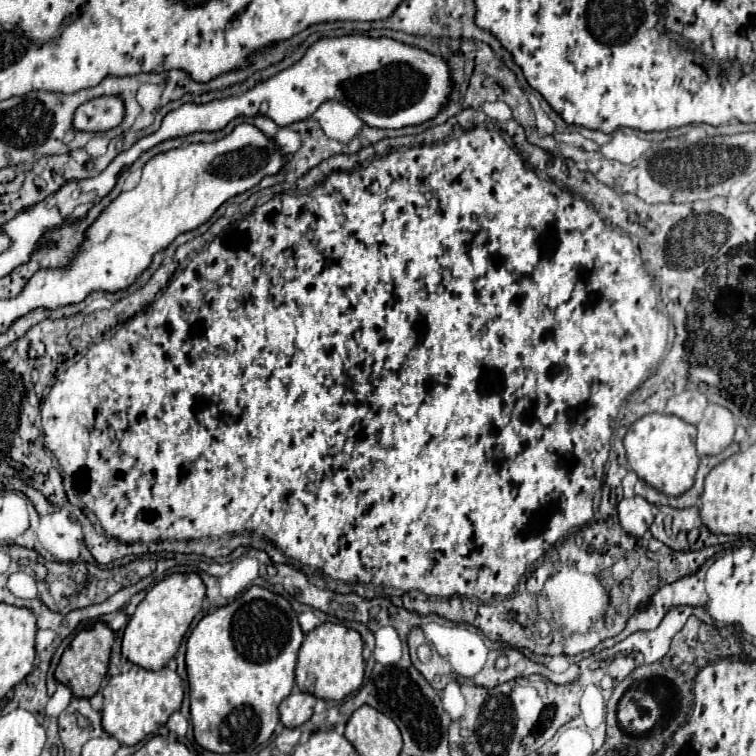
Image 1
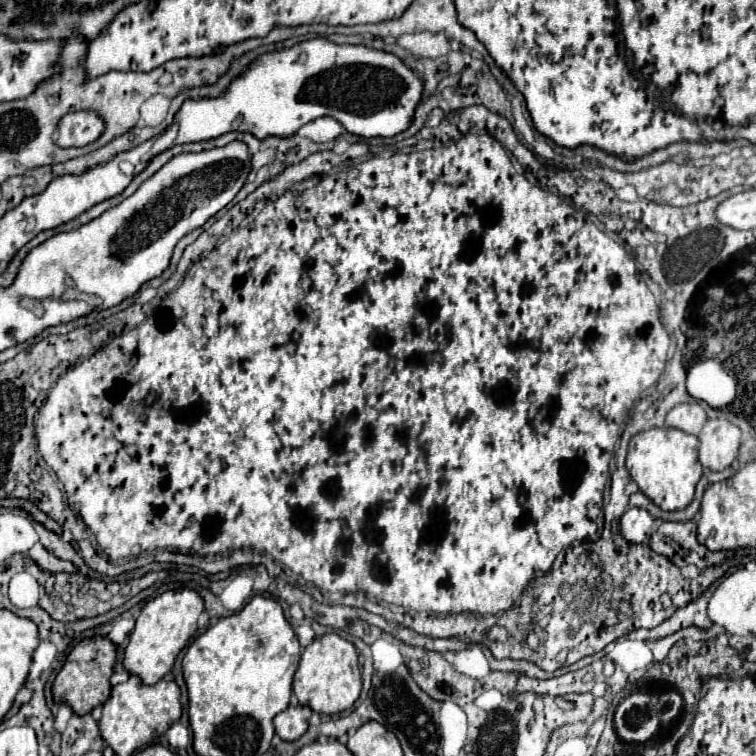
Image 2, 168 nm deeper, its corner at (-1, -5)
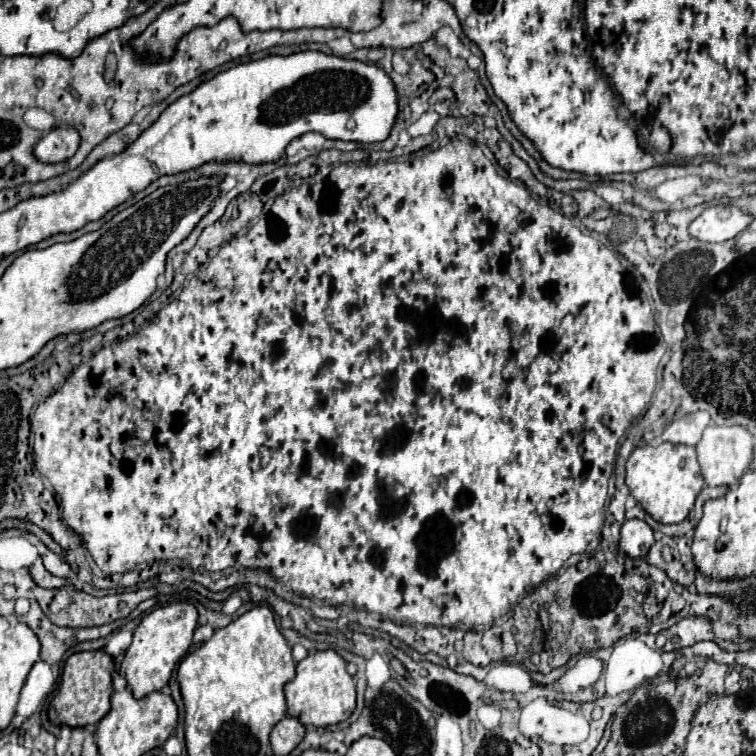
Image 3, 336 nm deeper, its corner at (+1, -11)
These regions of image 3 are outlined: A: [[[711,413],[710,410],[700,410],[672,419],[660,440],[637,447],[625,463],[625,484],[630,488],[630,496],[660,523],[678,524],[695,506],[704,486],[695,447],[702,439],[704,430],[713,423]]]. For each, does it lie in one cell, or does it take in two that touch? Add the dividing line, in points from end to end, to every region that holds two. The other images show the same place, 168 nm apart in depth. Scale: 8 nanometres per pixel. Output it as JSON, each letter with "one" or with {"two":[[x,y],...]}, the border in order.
{"A":{"two":[[660,440],[672,443],[685,443],[694,447]]}}

